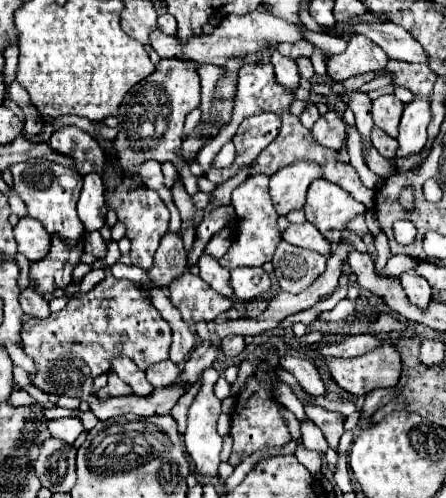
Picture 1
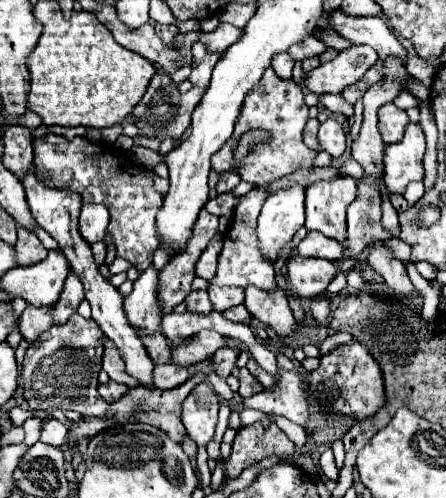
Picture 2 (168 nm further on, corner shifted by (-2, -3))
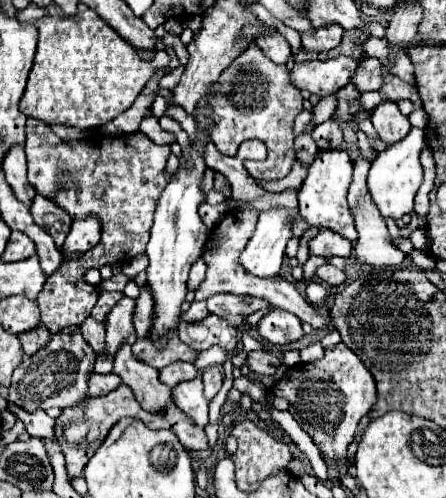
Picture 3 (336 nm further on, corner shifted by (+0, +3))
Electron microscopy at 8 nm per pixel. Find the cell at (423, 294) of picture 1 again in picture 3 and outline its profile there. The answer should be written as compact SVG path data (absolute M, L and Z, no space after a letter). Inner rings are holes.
M365 194L357 200L355 208L355 228L359 232L359 240L355 244L355 256L361 264L369 264L375 268L399 268L405 254L391 244L391 236L387 232L387 224L379 214L371 194Z

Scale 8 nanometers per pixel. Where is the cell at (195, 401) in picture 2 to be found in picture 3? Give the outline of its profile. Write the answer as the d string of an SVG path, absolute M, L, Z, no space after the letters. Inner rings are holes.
M195 378L193 382L183 382L173 388L173 404L183 410L187 416L195 420L195 424L205 426L207 424L207 412L209 402L203 396L203 382L201 378Z

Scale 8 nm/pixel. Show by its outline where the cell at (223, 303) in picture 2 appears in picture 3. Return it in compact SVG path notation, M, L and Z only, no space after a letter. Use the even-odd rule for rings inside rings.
M215 294L207 300L207 310L229 322L233 328L241 328L245 318L261 308L269 308L263 298L255 296L235 296L235 294Z

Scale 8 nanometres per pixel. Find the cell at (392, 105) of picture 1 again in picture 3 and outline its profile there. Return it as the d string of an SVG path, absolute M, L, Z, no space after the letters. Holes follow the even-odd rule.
M383 102L371 112L371 122L379 134L381 140L387 144L395 144L401 138L405 138L411 130L409 118L403 116L395 102Z

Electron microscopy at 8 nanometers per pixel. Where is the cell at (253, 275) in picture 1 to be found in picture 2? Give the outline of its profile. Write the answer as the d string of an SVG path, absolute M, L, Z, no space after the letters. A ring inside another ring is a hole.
M253 284L245 286L245 308L257 320L271 326L279 336L289 336L295 330L289 300L279 286L273 290L263 290Z

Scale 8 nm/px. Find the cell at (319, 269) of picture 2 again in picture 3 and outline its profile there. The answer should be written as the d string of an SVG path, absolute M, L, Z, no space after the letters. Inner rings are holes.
M323 264L317 268L317 278L329 286L341 286L347 282L347 274L331 264Z

